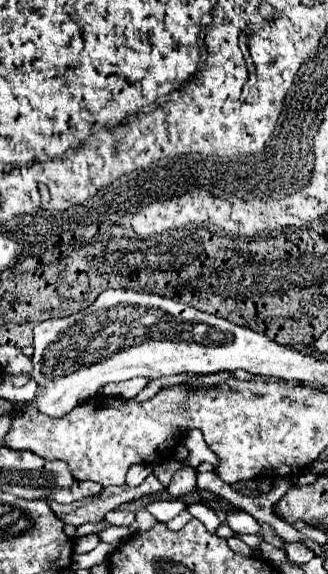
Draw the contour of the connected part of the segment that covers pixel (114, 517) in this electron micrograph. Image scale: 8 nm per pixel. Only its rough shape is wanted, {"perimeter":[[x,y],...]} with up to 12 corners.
{"perimeter":[[111,511],[105,519],[111,525],[131,525],[135,513]]}

